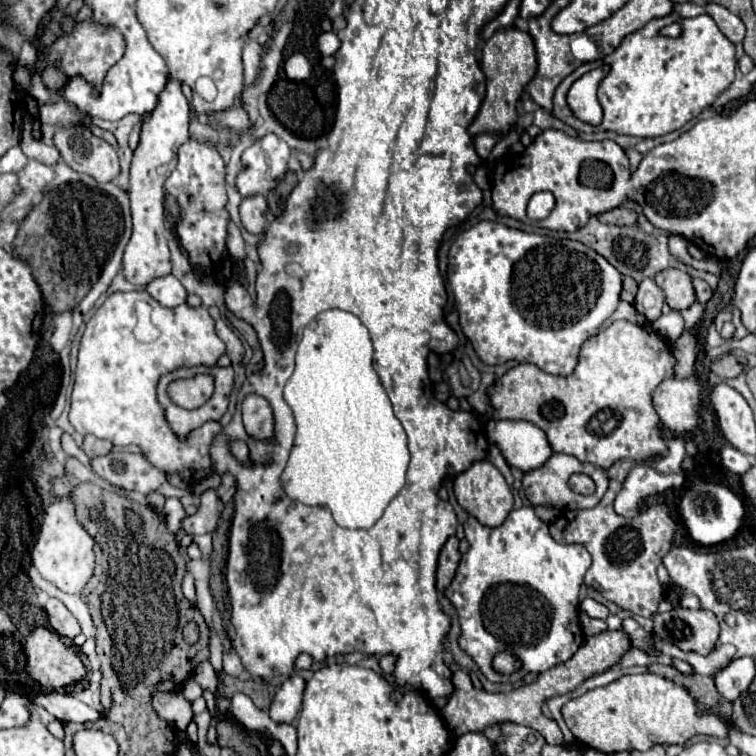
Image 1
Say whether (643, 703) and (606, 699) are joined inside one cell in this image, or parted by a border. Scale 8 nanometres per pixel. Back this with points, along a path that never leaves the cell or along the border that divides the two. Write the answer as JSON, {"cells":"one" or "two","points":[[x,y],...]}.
{"cells":"one","points":[[609,700]]}

